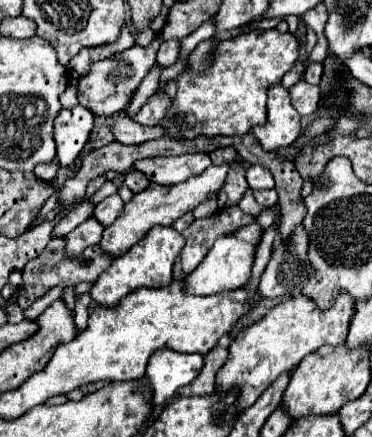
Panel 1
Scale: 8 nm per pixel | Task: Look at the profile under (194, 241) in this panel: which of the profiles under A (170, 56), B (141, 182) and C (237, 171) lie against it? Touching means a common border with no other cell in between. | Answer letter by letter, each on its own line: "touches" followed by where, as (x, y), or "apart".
A: apart
B: apart
C: touches (227, 208)

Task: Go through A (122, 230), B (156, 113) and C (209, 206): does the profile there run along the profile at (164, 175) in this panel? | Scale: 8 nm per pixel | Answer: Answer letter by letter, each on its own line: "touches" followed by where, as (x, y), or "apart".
A: touches (182, 181)
B: apart
C: apart

